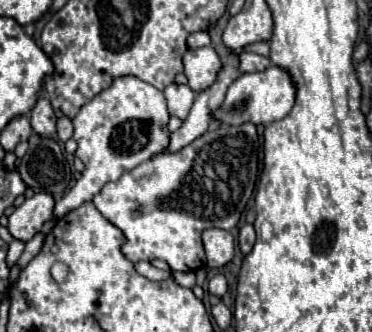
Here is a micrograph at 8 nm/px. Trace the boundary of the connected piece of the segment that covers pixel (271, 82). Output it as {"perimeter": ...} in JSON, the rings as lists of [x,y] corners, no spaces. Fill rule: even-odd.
{"perimeter":[[[269,66],[263,72],[241,74],[229,86],[221,108],[217,108],[211,114],[211,118],[221,124],[227,124],[227,126],[239,126],[245,122],[253,122],[255,126],[259,126],[259,124],[269,124],[269,122],[285,118],[291,112],[293,104],[295,104],[295,84],[293,84],[289,72],[279,66]]]}

